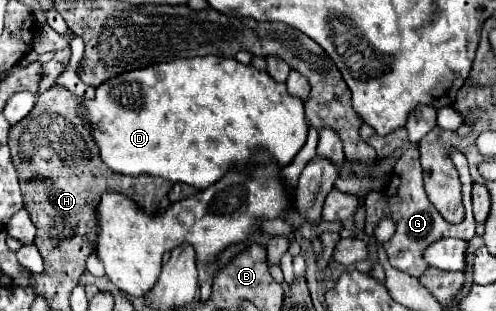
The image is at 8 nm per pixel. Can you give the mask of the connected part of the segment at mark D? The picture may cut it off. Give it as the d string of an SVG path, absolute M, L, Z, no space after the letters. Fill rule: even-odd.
M205 55L205 57L191 57L191 59L175 59L175 61L167 61L167 63L159 63L159 65L151 65L145 69L135 69L129 73L121 73L121 77L109 79L103 85L97 87L95 91L95 99L87 101L83 99L83 107L81 107L81 117L93 127L93 137L101 149L101 159L117 173L121 175L153 175L153 177L163 177L171 183L187 183L195 189L207 189L209 185L217 183L229 169L239 171L239 173L247 173L247 169L251 169L249 163L253 163L253 153L259 149L265 149L279 167L289 165L295 155L301 151L301 147L307 141L307 131L309 131L309 123L305 119L305 111L303 111L303 99L289 95L287 93L287 85L285 83L277 83L273 81L267 73L257 71L251 65L241 65L235 59L227 59L227 57L217 57L217 55Z

